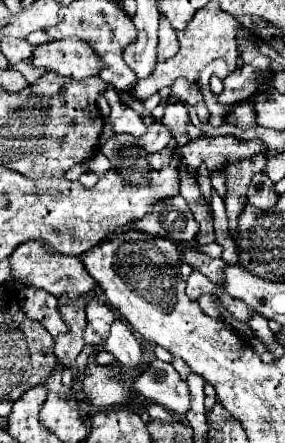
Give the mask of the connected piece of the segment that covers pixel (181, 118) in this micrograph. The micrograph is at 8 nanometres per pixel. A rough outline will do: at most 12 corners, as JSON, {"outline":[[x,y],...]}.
{"outline":[[183,103],[167,105],[161,121],[177,147],[189,141],[191,123]]}

